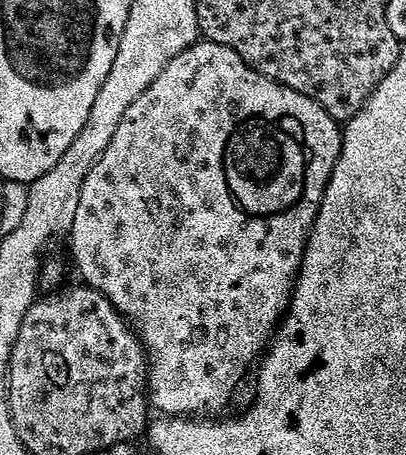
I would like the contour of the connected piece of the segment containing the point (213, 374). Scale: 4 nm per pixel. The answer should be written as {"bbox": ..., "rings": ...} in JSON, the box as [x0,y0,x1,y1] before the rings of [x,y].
{"bbox":[70,43,344,418],"rings":[[[193,43],[185,52],[178,54],[178,58],[174,58],[174,62],[170,62],[170,66],[166,66],[166,70],[162,70],[160,77],[142,93],[138,102],[134,102],[134,106],[130,106],[130,110],[126,110],[126,114],[122,118],[122,126],[118,126],[118,134],[114,134],[114,142],[110,142],[110,146],[106,146],[102,158],[94,166],[94,170],[90,170],[90,174],[82,186],[82,198],[78,202],[78,215],[74,217],[70,239],[72,239],[72,256],[76,259],[76,268],[80,271],[81,278],[84,279],[81,281],[87,287],[95,288],[96,291],[105,296],[129,321],[135,324],[136,320],[137,325],[135,324],[135,327],[138,329],[138,335],[143,340],[144,347],[150,357],[148,390],[151,407],[155,411],[156,408],[160,411],[157,413],[168,418],[190,418],[195,414],[223,413],[220,411],[231,402],[236,387],[244,380],[244,375],[251,368],[253,371],[254,365],[265,355],[268,345],[272,342],[272,337],[276,335],[280,321],[284,319],[288,306],[292,303],[292,291],[296,289],[296,278],[300,275],[300,263],[304,261],[308,237],[312,235],[312,227],[316,224],[316,216],[320,212],[322,198],[326,194],[326,186],[334,174],[334,166],[338,162],[343,145],[344,133],[341,125],[317,100],[311,100],[309,96],[304,96],[301,92],[295,92],[293,88],[288,88],[286,85],[278,83],[277,80],[264,76],[261,72],[256,71],[251,64],[246,63],[233,48],[227,48],[224,44]]]}

